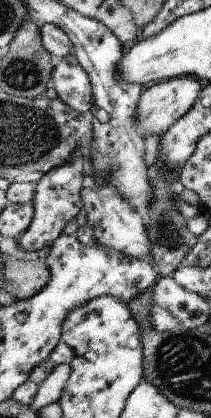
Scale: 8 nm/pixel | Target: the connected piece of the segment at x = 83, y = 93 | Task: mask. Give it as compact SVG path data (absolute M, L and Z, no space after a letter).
M73 53L57 61L52 80L57 96L78 113L93 110L94 89L91 76Z

